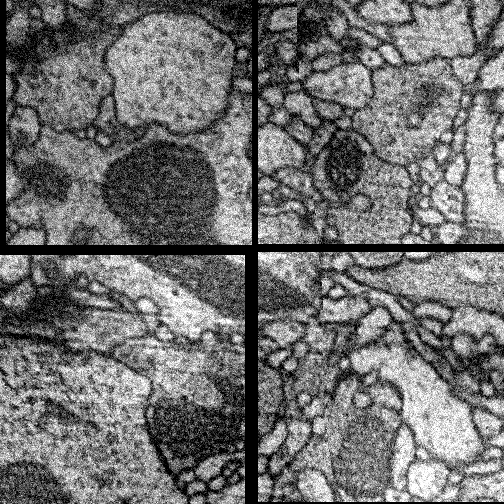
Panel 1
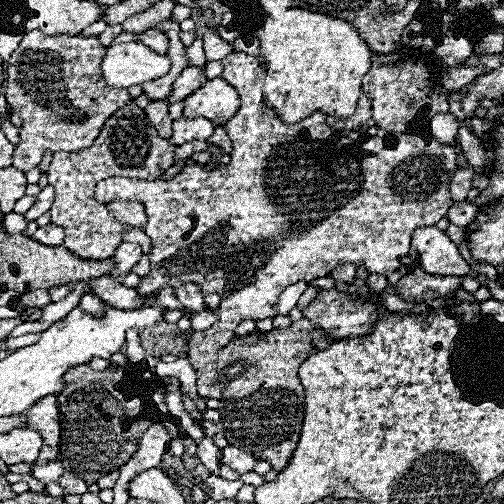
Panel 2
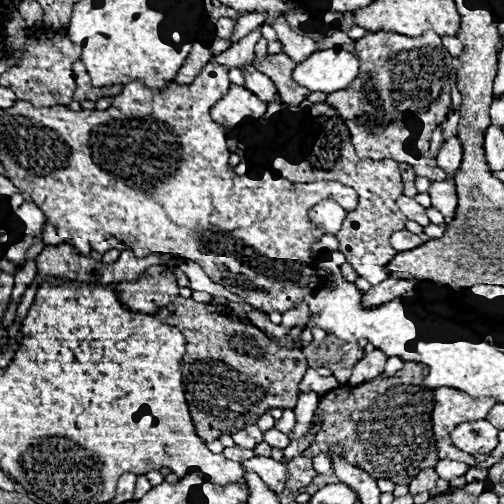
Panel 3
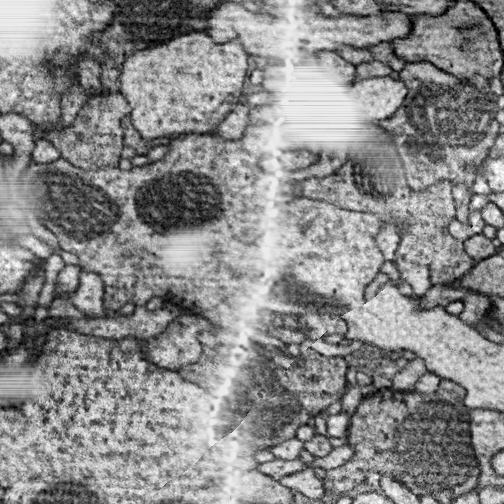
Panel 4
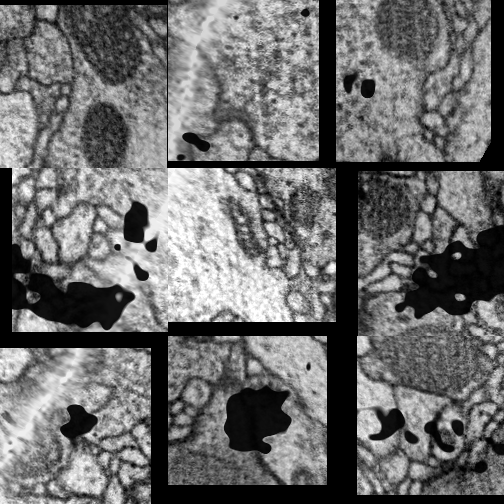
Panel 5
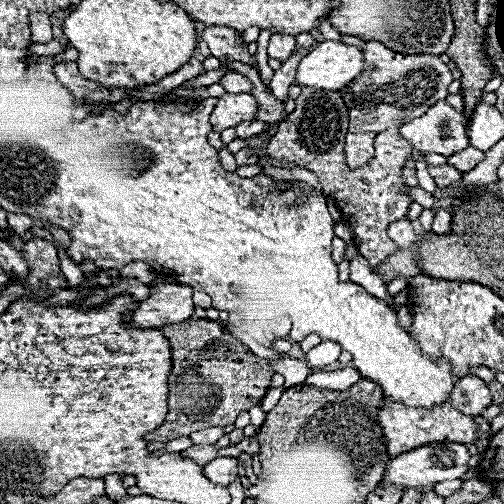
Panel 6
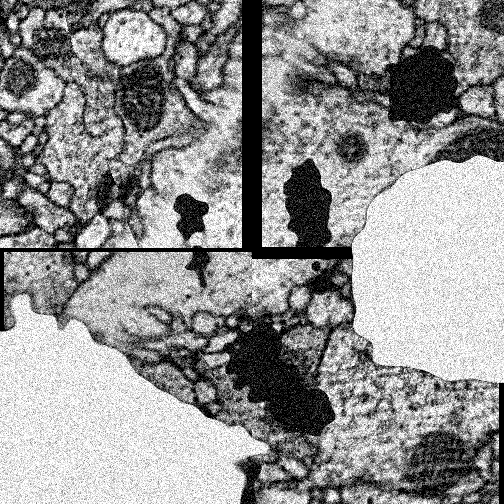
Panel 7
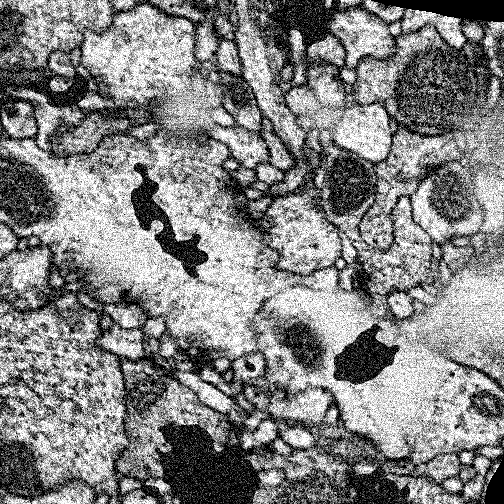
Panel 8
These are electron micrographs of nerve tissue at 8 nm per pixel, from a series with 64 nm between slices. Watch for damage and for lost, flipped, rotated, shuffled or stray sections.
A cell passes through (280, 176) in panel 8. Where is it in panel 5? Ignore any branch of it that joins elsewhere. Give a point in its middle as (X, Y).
(101, 248)

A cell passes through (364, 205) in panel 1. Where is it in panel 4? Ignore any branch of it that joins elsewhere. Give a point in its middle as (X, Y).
(198, 228)

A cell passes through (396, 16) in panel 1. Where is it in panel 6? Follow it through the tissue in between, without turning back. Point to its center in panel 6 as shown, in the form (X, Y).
(243, 6)

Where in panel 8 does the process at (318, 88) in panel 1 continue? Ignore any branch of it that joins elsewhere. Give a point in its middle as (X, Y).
(366, 129)

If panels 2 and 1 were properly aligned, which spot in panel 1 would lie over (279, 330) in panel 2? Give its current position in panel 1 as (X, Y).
(169, 345)

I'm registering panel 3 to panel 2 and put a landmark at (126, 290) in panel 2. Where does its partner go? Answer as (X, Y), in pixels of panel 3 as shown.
(365, 297)

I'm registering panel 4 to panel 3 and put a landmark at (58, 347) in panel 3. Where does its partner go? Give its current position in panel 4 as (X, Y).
(67, 397)

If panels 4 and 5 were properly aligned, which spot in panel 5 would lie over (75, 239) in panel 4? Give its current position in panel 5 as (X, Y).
(136, 45)

